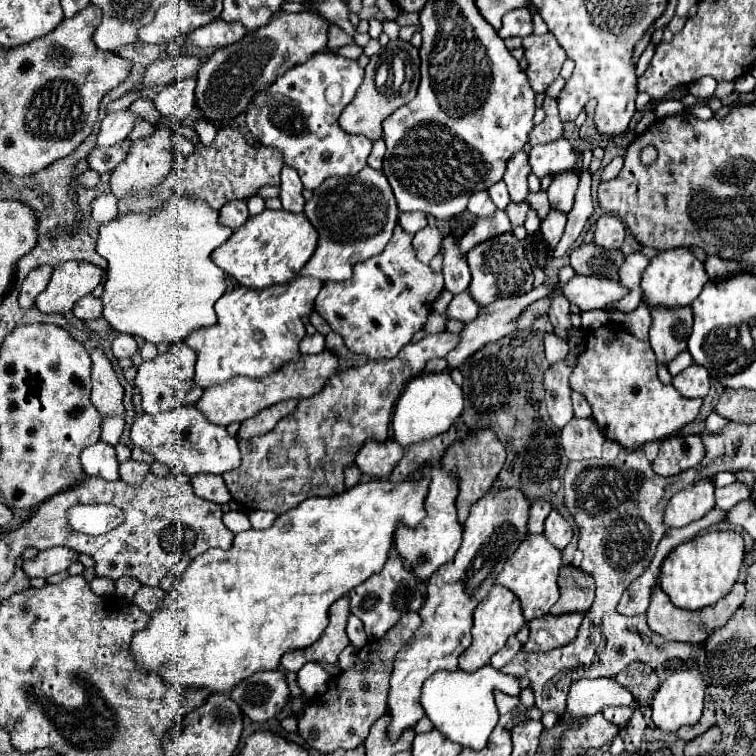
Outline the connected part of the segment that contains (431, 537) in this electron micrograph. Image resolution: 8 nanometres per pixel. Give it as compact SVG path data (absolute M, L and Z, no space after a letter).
M431 465L431 485L429 485L429 495L425 499L425 509L427 517L417 525L415 529L401 527L395 537L395 549L401 559L407 559L411 563L411 571L417 577L419 583L427 583L429 577L445 563L449 563L459 545L461 545L461 525L457 521L457 509L455 509L455 495L457 495L457 479L445 473L439 465Z

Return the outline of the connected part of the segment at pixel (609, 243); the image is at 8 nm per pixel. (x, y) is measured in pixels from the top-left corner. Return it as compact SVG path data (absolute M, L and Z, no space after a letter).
M601 215L595 223L595 245L605 249L619 249L625 239L625 227L615 215Z

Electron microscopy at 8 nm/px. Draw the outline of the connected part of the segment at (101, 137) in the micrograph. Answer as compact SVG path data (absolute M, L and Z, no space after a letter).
M117 111L117 113L105 115L105 119L101 121L101 129L97 133L97 147L111 147L123 141L133 129L135 119L139 117L129 111Z

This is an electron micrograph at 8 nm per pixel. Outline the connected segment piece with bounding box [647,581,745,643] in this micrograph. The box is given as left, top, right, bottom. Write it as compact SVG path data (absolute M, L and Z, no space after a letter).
M737 581L735 587L731 589L731 593L727 597L723 597L717 605L699 609L699 611L683 611L679 607L675 607L667 593L663 593L659 587L653 589L653 597L651 597L651 605L647 611L647 619L649 619L649 627L659 633L661 637L665 637L667 641L685 641L685 643L705 643L705 639L711 635L713 629L723 627L731 615L739 609L739 605L743 605L743 597L745 597L745 583Z

